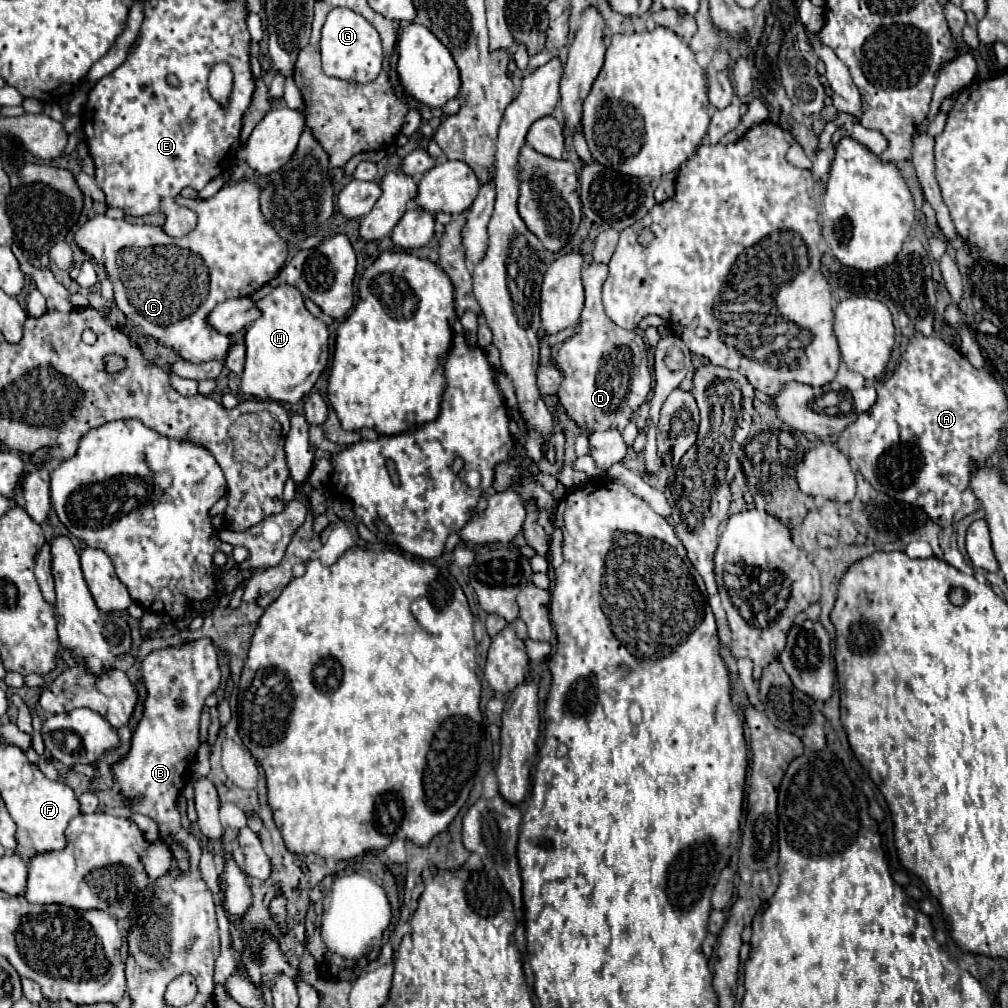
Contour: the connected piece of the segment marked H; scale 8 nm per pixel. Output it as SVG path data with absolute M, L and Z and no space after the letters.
M279 285L273 293L257 301L257 305L261 317L245 333L247 363L241 375L241 391L257 399L297 403L311 393L315 381L327 367L327 325L307 311L299 289L291 285Z

